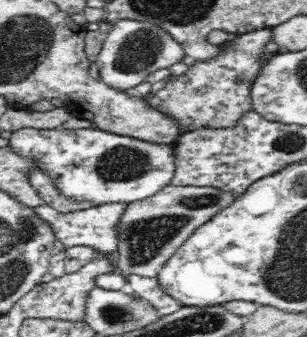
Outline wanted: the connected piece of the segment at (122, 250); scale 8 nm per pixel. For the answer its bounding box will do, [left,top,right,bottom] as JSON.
[117,186,239,277]

